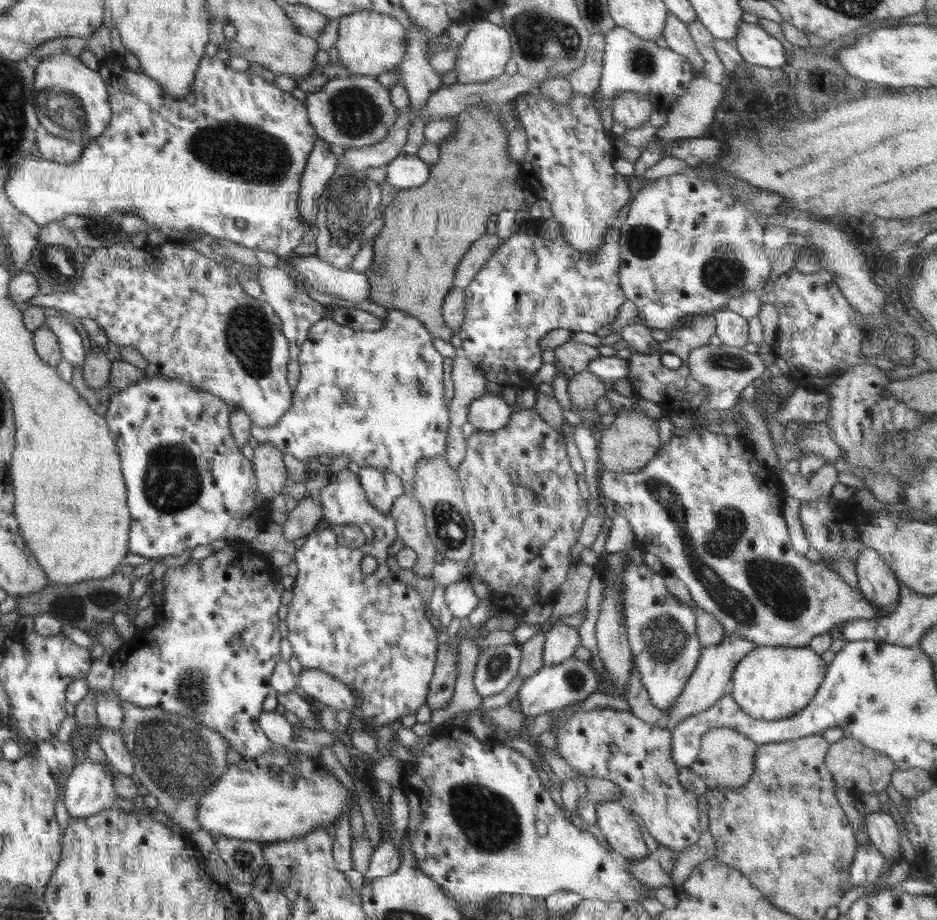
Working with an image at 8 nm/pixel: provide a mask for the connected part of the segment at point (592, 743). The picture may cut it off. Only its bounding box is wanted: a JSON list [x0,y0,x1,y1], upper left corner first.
[556,707,701,851]

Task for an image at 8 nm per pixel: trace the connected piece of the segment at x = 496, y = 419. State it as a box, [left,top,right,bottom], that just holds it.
[468,393,512,431]

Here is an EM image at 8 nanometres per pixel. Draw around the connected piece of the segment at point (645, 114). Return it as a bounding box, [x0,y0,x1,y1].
[611,92,654,129]

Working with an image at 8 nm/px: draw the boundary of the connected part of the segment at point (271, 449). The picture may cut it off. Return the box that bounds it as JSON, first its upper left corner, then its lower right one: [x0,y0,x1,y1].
[252,443,287,502]

